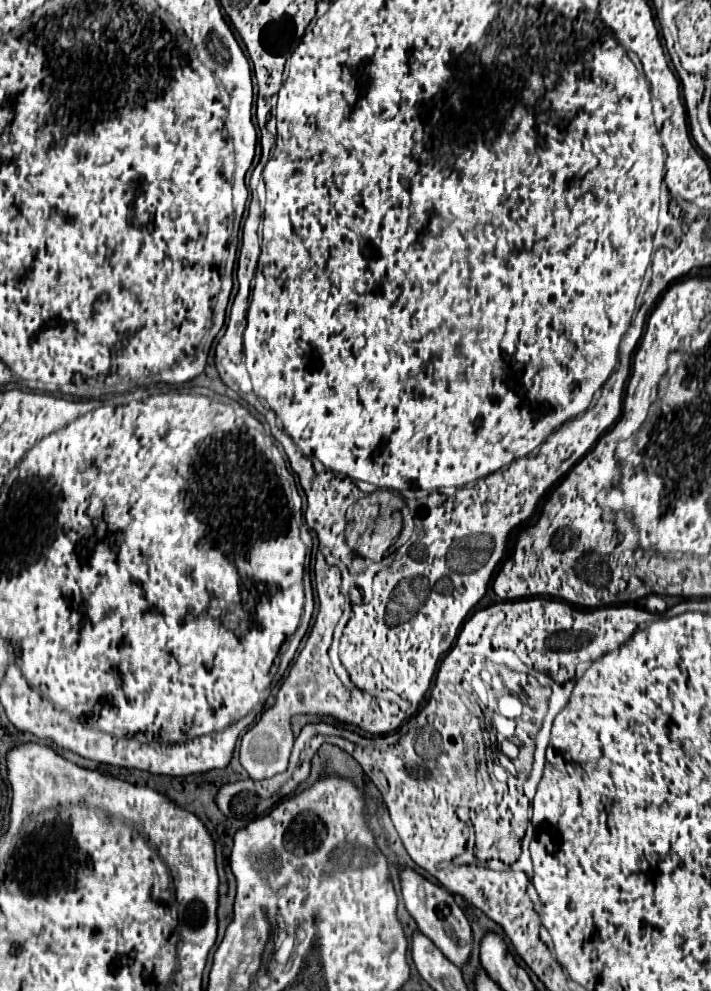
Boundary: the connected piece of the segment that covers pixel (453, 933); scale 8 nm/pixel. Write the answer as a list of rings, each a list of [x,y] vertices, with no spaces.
[[[404,868],[400,872],[400,880],[402,880],[402,896],[404,896],[404,904],[408,908],[408,912],[414,916],[414,920],[418,922],[418,928],[424,936],[432,938],[432,942],[436,944],[436,948],[458,968],[466,966],[472,958],[472,928],[470,922],[466,918],[466,914],[462,912],[462,908],[456,904],[454,896],[450,892],[446,892],[442,886],[436,886],[432,882],[428,882],[424,876],[416,874],[412,868]]]

